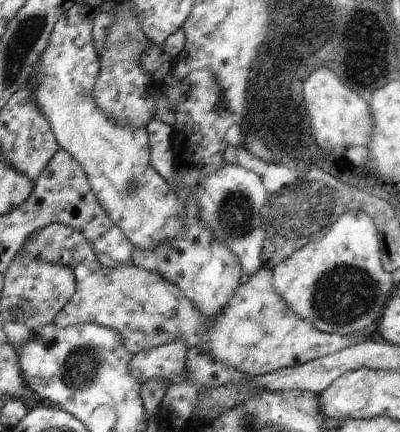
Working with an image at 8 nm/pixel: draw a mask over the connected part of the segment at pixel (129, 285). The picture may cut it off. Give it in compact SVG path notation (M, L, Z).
M53 223L37 229L26 238L20 253L28 258L44 262L58 262L73 271L77 285L76 291L70 301L56 314L54 322L58 327L98 324L115 329L123 337L125 348L134 355L169 344L174 340L180 340L188 349L196 348L213 360L218 360L226 367L240 371L250 378L282 368L299 366L303 362L321 358L370 338L370 336L361 337L360 335L354 337L353 335L329 334L320 331L311 321L300 319L274 289L272 269L264 266L253 273L247 283L236 288L234 295L231 295L222 311L207 318L178 286L162 279L158 274L139 268L132 263L111 268L102 265L97 260L93 245L85 238L85 235L66 224Z

